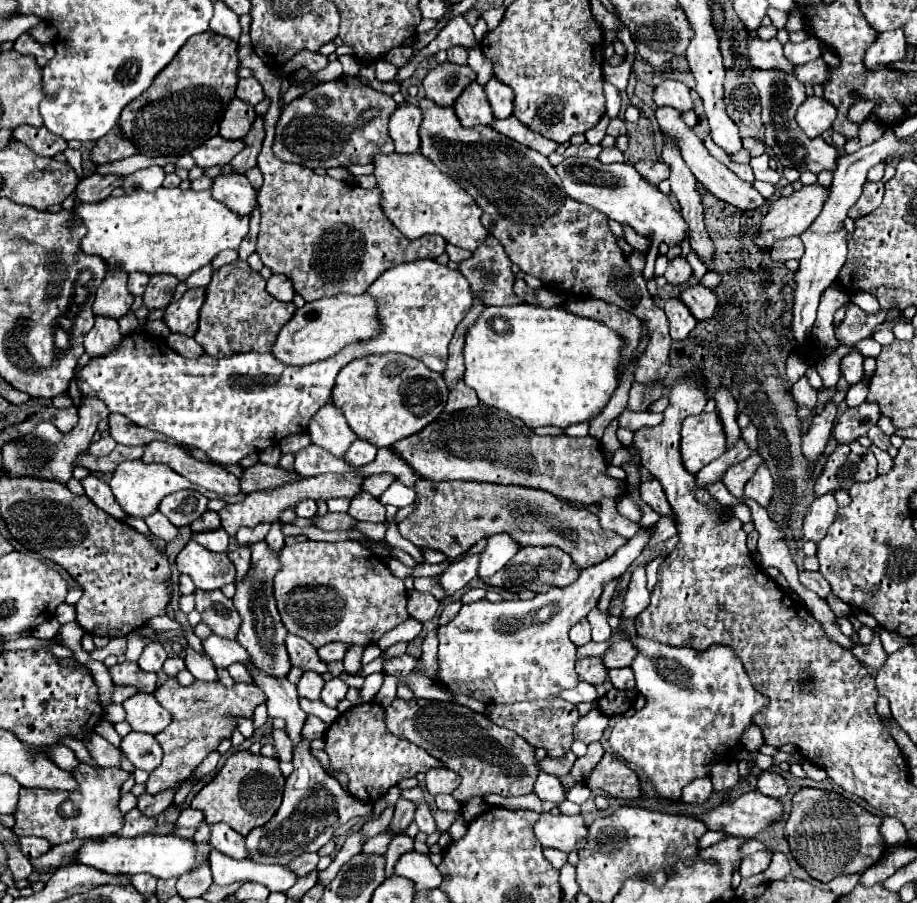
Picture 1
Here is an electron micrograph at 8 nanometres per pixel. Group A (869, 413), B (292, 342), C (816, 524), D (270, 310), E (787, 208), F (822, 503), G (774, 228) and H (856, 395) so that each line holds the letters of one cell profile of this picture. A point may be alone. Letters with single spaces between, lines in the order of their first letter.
A
B
C F
D
E G
H

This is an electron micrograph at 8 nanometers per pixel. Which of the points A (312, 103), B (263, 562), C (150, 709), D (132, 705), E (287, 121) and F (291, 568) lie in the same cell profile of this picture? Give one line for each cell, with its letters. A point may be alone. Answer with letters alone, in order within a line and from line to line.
A E
B
C D
F

